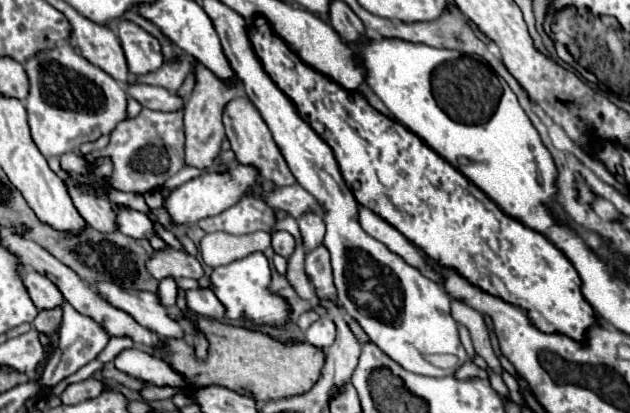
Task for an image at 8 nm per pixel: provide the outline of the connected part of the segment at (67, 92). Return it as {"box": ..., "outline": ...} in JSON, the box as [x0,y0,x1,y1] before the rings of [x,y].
{"box":[24,42,126,158],"outline":[[[58,42],[56,48],[36,52],[24,64],[30,80],[30,92],[24,100],[32,140],[44,158],[76,150],[82,142],[110,134],[118,120],[126,118],[126,92],[122,84],[108,76],[98,66],[80,56],[68,42]]]}

